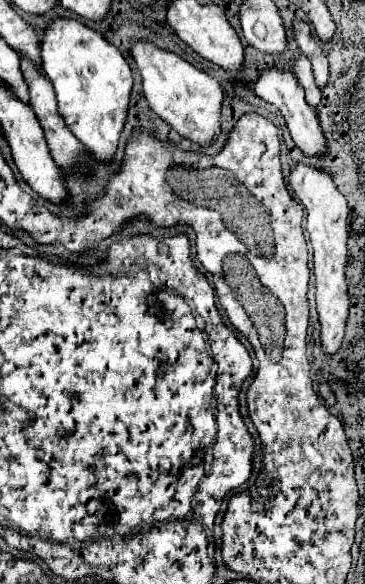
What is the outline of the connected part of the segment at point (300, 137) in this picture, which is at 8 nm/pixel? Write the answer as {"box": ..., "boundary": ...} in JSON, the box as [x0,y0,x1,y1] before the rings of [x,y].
{"box":[255,68,327,158],"boundary":[[[275,68],[263,70],[261,78],[255,84],[255,94],[261,100],[265,100],[265,102],[269,102],[269,104],[279,108],[279,112],[283,114],[283,118],[287,122],[287,128],[291,132],[291,138],[293,138],[295,146],[305,156],[315,158],[315,156],[321,156],[321,154],[327,152],[327,140],[325,140],[325,134],[323,134],[321,124],[317,120],[317,112],[307,104],[305,92],[303,92],[303,88],[299,86],[299,82],[295,80],[295,76],[291,72],[281,72],[281,70],[275,70]]]}

